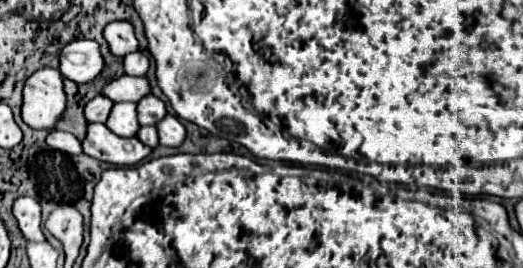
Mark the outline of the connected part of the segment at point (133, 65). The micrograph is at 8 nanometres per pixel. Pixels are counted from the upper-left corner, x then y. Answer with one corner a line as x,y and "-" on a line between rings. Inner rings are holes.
132,52
124,56
124,74
128,76
144,76
148,70
150,62
142,52

